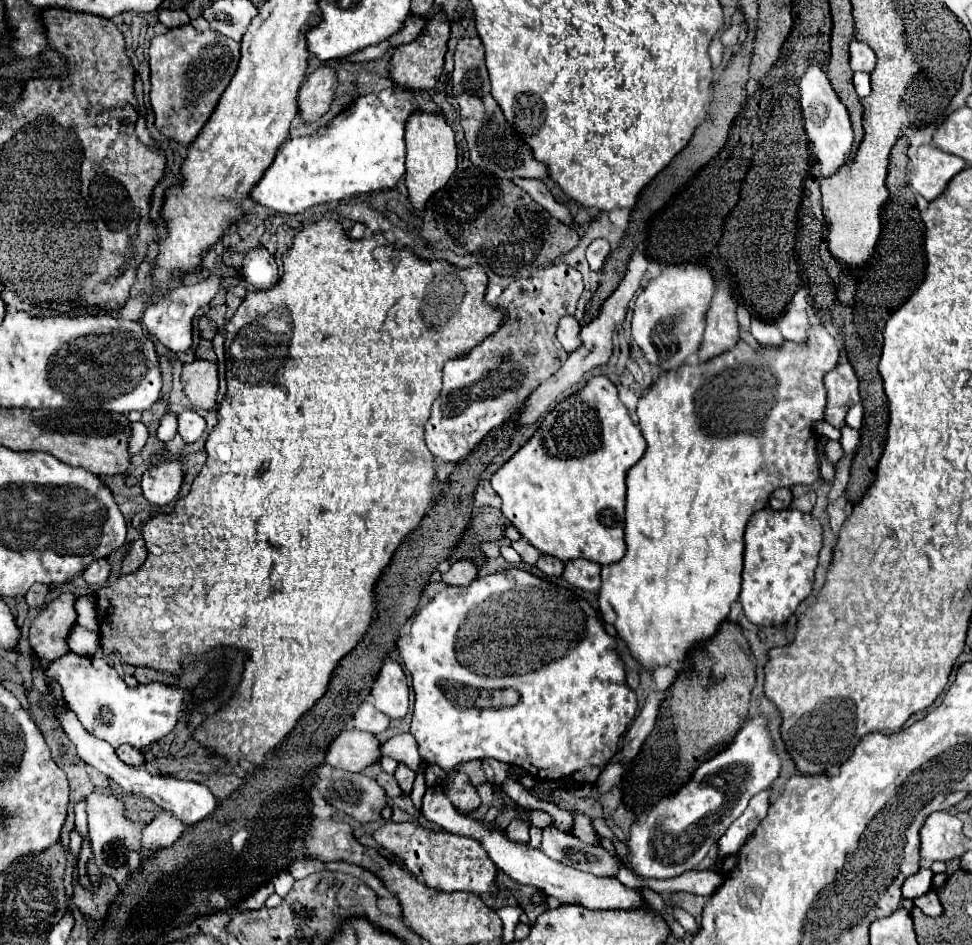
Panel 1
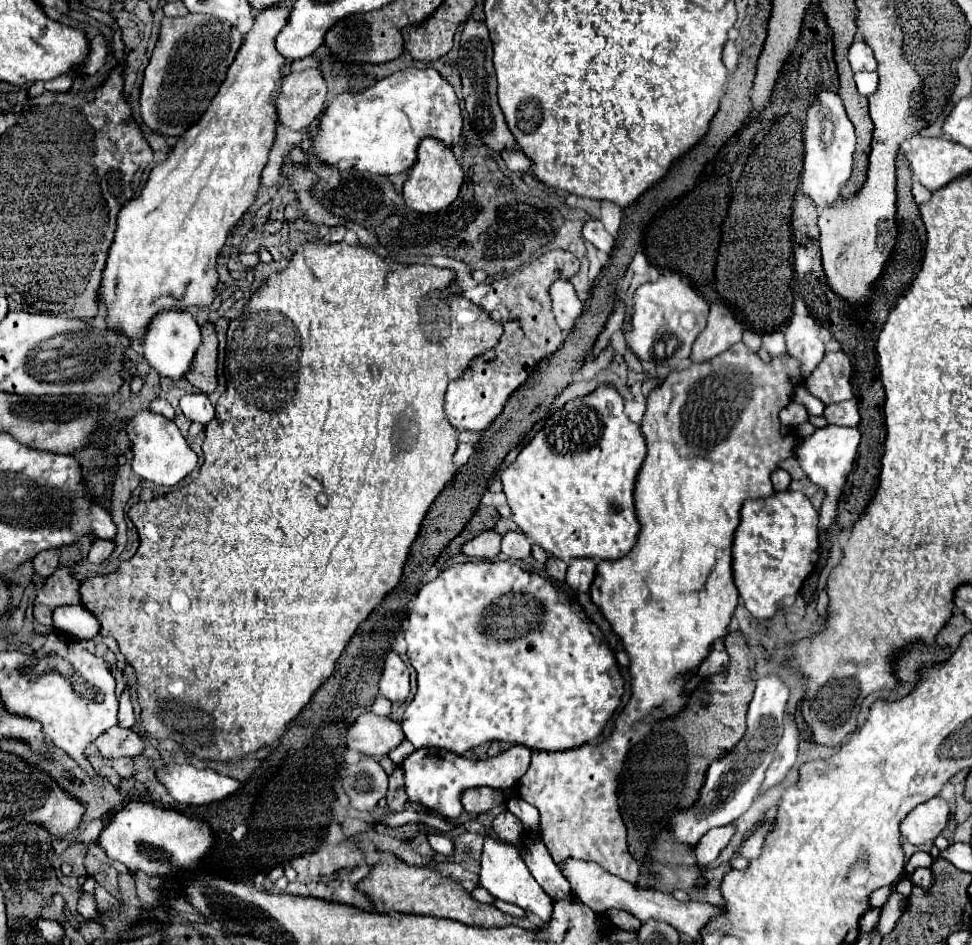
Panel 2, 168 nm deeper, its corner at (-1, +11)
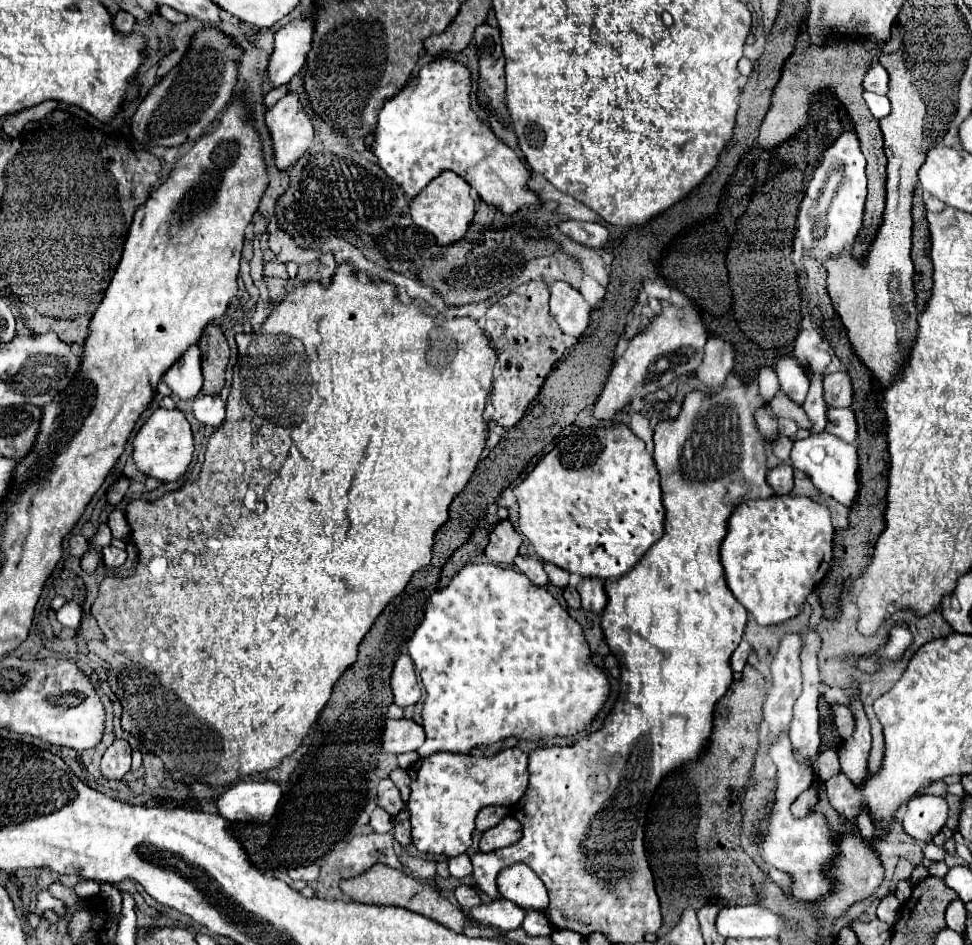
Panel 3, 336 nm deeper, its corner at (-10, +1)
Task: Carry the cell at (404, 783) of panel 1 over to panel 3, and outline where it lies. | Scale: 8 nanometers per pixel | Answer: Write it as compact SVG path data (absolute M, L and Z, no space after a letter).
M404 809L396 819L394 819L394 837L402 847L410 847L410 815Z

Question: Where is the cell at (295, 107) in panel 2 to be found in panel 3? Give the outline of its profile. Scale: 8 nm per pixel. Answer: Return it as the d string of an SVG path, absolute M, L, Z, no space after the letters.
M286 95L266 111L264 121L272 137L274 165L278 171L286 171L306 153L314 139L310 117L300 107L298 95Z

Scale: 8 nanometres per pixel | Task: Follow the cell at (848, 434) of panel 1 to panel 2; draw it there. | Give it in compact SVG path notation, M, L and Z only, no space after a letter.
M827 425L823 429L817 429L809 439L801 439L797 445L797 461L801 463L803 471L807 473L807 477L825 489L827 497L823 501L823 507L819 511L819 531L829 529L829 525L835 521L835 509L839 503L839 497L843 493L847 475L853 469L855 457L857 457L857 447L859 447L861 433L859 429L851 429L851 427L837 427L837 425Z

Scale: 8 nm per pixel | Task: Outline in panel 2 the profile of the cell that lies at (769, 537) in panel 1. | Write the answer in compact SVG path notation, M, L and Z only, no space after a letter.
M781 491L763 499L749 499L741 507L741 523L733 539L733 577L739 589L739 595L747 611L757 619L769 619L775 615L777 607L789 607L795 603L795 597L815 568L820 556L818 531L819 513L811 501L799 491Z

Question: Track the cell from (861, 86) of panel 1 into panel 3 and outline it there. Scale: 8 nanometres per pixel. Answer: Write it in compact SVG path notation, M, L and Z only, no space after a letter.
M864 93L864 101L866 101L866 105L868 105L868 109L872 111L872 115L876 117L876 119L882 119L882 117L886 117L888 113L890 113L890 101L888 101L888 97L882 97L882 95L874 95L874 93Z

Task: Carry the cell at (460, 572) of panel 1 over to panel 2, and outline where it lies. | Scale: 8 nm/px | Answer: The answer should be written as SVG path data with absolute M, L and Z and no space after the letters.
M485 531L477 539L471 539L469 543L463 545L463 555L477 561L495 559L501 553L499 545L501 545L501 535L497 535L495 531Z

